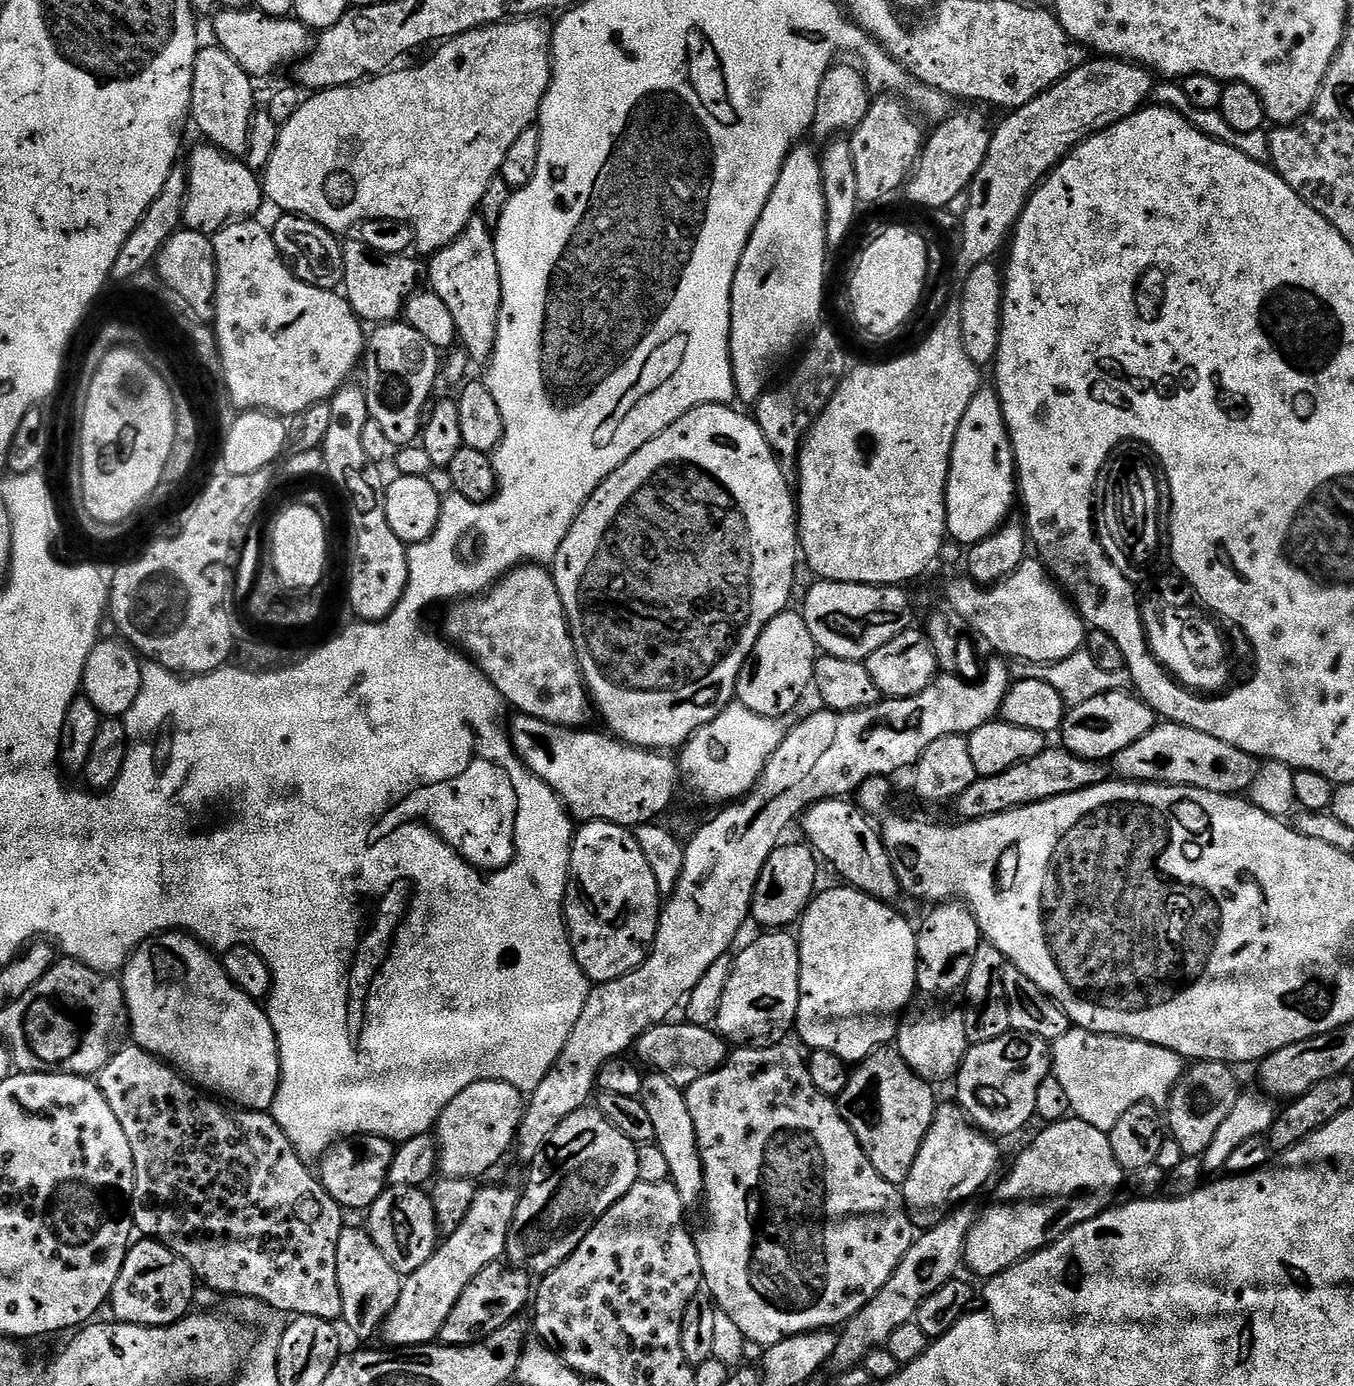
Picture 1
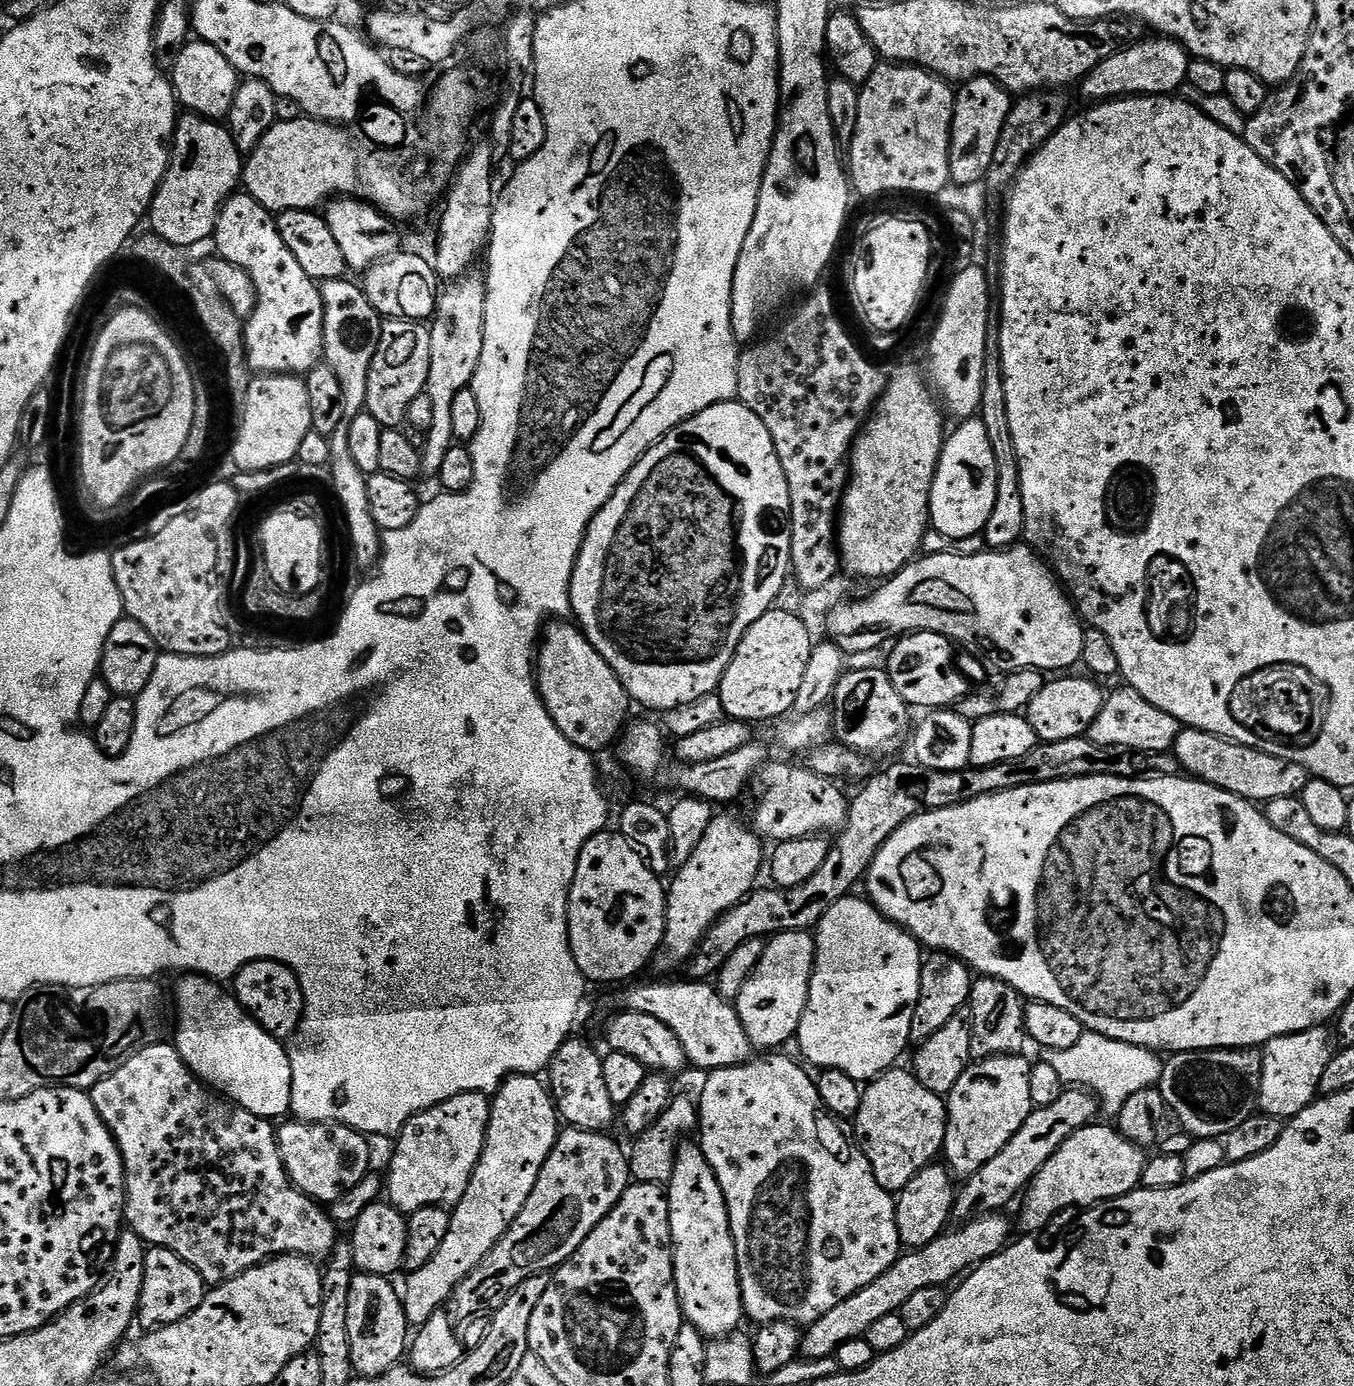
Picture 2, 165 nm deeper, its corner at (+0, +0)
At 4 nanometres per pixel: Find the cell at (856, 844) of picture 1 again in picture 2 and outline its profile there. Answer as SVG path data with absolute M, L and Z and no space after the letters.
M769 762L760 769L758 781L764 796L756 800L756 824L761 837L769 836L772 842L797 840L803 836L827 833L827 828L839 830L848 817L849 797L839 788L839 783L820 776L807 766L795 768L792 764Z

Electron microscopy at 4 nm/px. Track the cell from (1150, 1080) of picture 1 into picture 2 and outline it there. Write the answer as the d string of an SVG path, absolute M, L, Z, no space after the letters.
M1085 1031L1084 1036L1070 1046L1070 1050L1048 1052L1046 1062L1054 1066L1054 1071L1065 1086L1091 1092L1102 1105L1103 1111L1105 1108L1112 1114L1120 1113L1130 1094L1138 1094L1138 1090L1159 1085L1164 1068L1161 1057L1151 1048L1139 1048L1089 1031Z

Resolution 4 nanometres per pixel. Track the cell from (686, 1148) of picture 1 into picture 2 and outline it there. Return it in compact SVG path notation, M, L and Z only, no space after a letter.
M681 1143L677 1148L674 1158L674 1174L666 1186L668 1209L670 1210L674 1278L685 1321L693 1324L705 1338L723 1338L737 1331L741 1327L740 1320L745 1319L742 1286L738 1278L738 1258L722 1186L718 1186L718 1178L710 1162L706 1162L706 1154L700 1149L699 1143L688 1143Z

